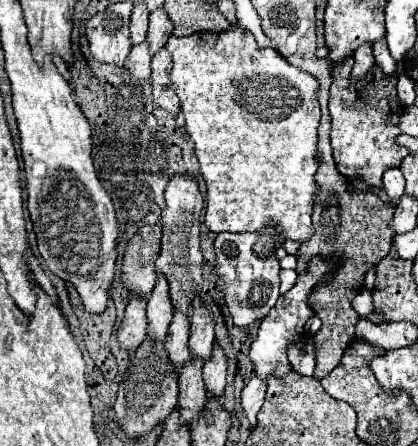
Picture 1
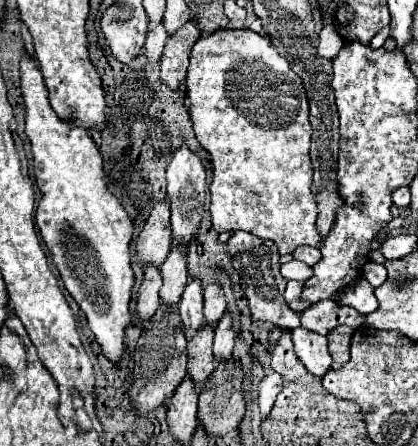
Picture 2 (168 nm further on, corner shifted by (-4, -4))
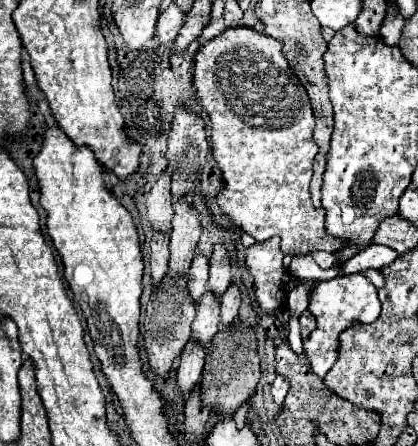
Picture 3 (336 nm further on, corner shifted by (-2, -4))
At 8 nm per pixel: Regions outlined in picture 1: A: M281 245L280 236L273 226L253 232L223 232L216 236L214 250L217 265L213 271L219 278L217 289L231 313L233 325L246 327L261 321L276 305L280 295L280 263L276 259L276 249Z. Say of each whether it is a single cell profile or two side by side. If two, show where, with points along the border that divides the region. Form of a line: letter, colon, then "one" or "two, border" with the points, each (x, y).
A: one

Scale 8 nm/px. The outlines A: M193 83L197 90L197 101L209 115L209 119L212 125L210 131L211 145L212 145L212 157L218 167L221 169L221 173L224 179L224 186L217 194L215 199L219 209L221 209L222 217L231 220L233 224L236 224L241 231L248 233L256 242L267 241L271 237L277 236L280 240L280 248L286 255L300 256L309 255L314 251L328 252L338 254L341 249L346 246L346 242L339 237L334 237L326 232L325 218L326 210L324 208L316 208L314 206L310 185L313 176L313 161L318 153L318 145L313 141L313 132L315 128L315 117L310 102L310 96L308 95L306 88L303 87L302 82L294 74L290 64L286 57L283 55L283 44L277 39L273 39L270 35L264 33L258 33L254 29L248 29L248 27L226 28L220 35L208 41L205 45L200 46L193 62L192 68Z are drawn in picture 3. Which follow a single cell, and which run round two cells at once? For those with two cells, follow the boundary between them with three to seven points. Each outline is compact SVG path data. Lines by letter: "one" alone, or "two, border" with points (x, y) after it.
A: one

